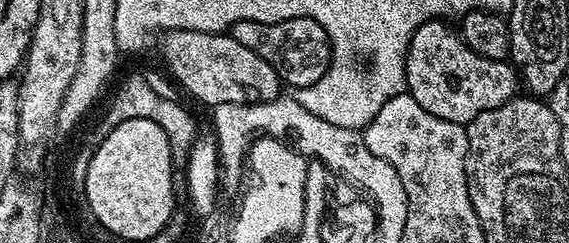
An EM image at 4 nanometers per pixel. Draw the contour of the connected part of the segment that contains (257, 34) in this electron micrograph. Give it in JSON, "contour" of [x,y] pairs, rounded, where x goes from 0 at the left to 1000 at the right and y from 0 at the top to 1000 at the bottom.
{"contour":[[[518,70],[492,82],[489,95],[453,95],[446,82],[422,82],[408,103],[404,148],[417,160],[425,189],[436,193],[450,226],[483,284],[501,354],[525,366],[548,354],[578,284],[583,251],[583,181],[576,132],[552,78]]]}

